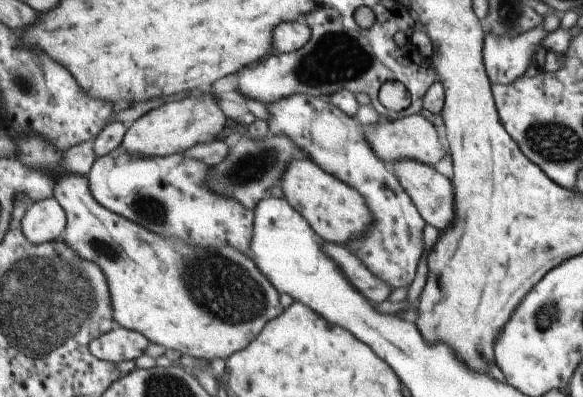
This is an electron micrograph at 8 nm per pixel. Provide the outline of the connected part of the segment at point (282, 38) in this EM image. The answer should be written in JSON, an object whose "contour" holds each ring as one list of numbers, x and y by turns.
{"contour":[[301,16,291,23,279,23,279,27,271,31,271,48,276,53,290,53,305,45,309,37,311,37,310,22]]}

